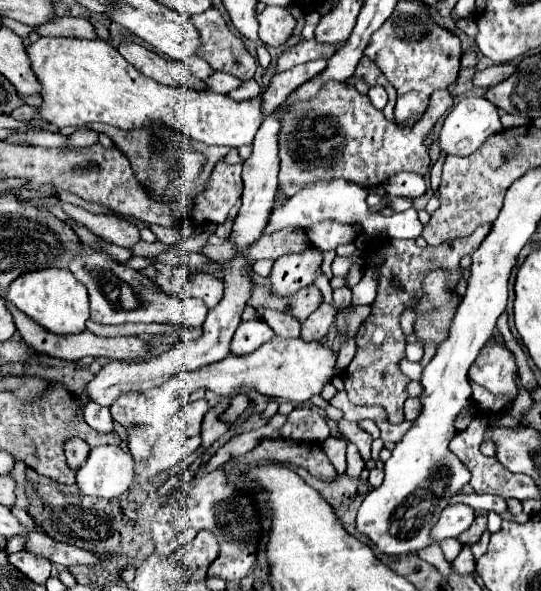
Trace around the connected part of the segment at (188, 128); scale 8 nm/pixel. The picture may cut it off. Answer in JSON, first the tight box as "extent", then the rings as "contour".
{"extent":[26,37,262,147],"contour":[[[40,37],[26,51],[32,61],[32,69],[44,87],[44,103],[38,109],[38,117],[54,123],[56,127],[108,123],[124,131],[134,131],[154,123],[164,123],[166,127],[206,145],[242,147],[252,143],[252,137],[262,123],[262,97],[238,103],[228,95],[214,91],[162,85],[142,75],[118,53],[118,49],[102,39]]]}

